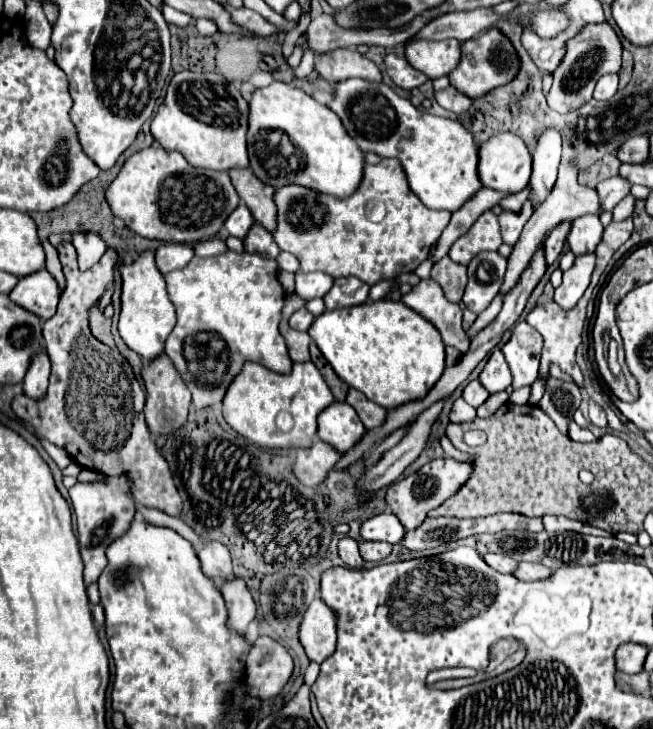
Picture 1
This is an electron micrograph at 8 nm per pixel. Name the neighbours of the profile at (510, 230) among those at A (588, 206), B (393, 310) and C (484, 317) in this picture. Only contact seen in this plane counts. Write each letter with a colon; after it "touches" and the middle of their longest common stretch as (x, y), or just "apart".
A: touches (523, 227)
B: apart
C: apart

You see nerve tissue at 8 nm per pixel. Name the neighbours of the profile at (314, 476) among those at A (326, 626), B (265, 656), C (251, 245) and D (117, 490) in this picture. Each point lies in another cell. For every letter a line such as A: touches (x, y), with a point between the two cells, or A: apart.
A: apart
B: apart
C: apart
D: apart

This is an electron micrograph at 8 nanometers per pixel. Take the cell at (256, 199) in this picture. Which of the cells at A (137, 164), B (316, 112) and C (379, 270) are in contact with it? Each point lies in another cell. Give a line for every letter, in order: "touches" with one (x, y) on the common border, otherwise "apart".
A: touches (233, 186)
B: touches (260, 179)
C: touches (276, 210)

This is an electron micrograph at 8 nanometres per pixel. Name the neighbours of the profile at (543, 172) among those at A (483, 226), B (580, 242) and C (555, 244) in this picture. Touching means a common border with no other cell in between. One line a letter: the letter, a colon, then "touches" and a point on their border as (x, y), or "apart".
A: apart
B: apart
C: apart

